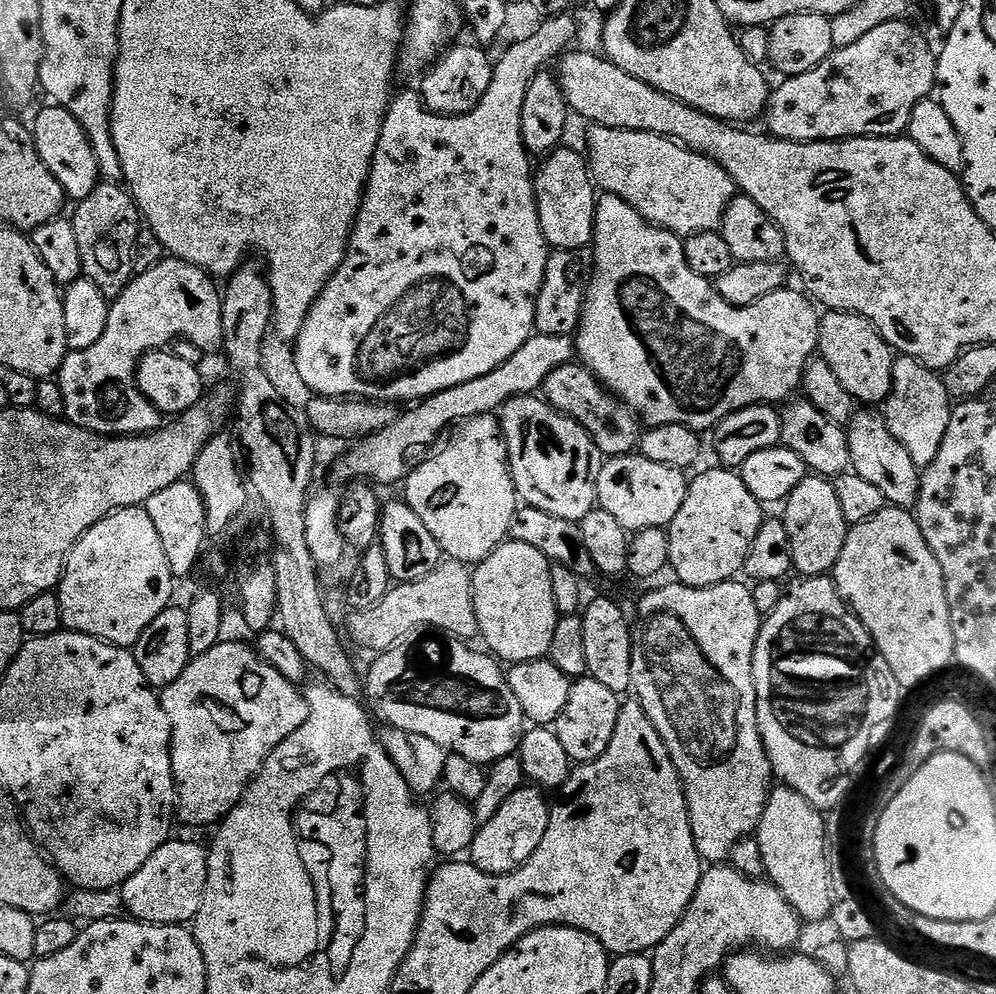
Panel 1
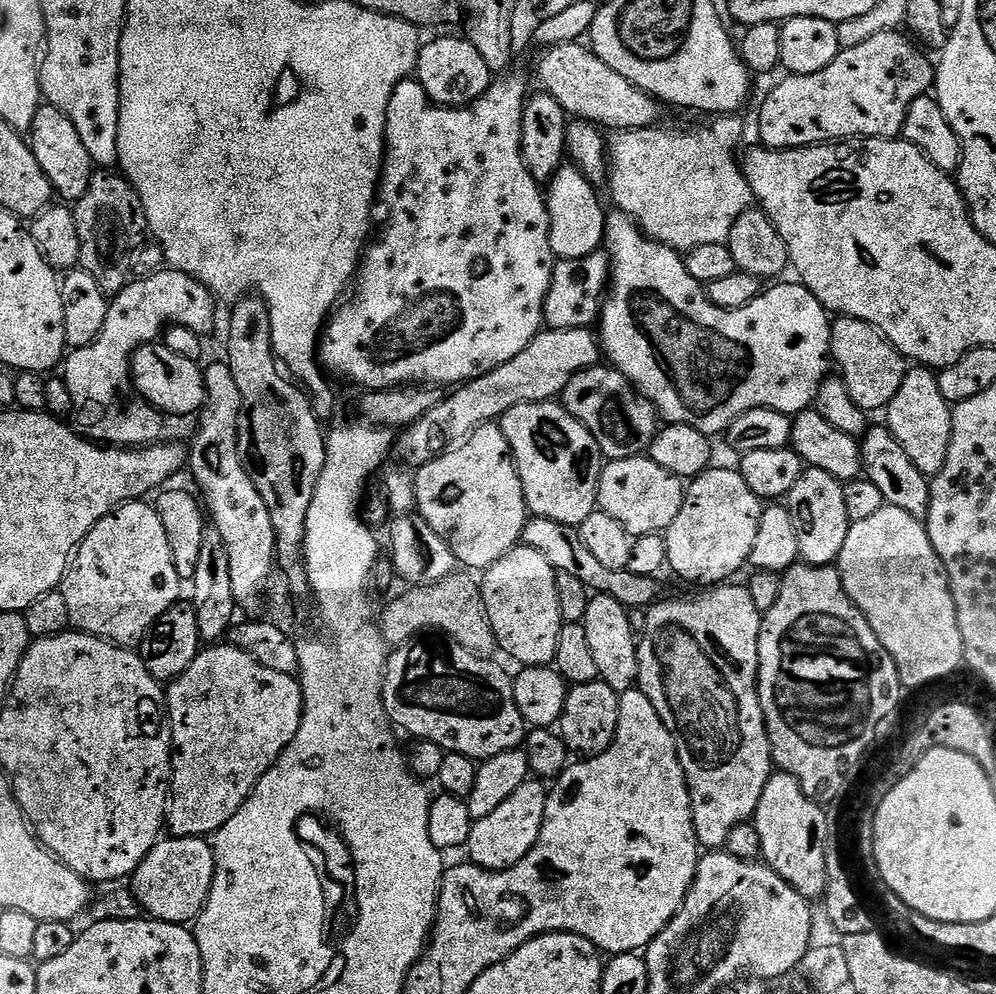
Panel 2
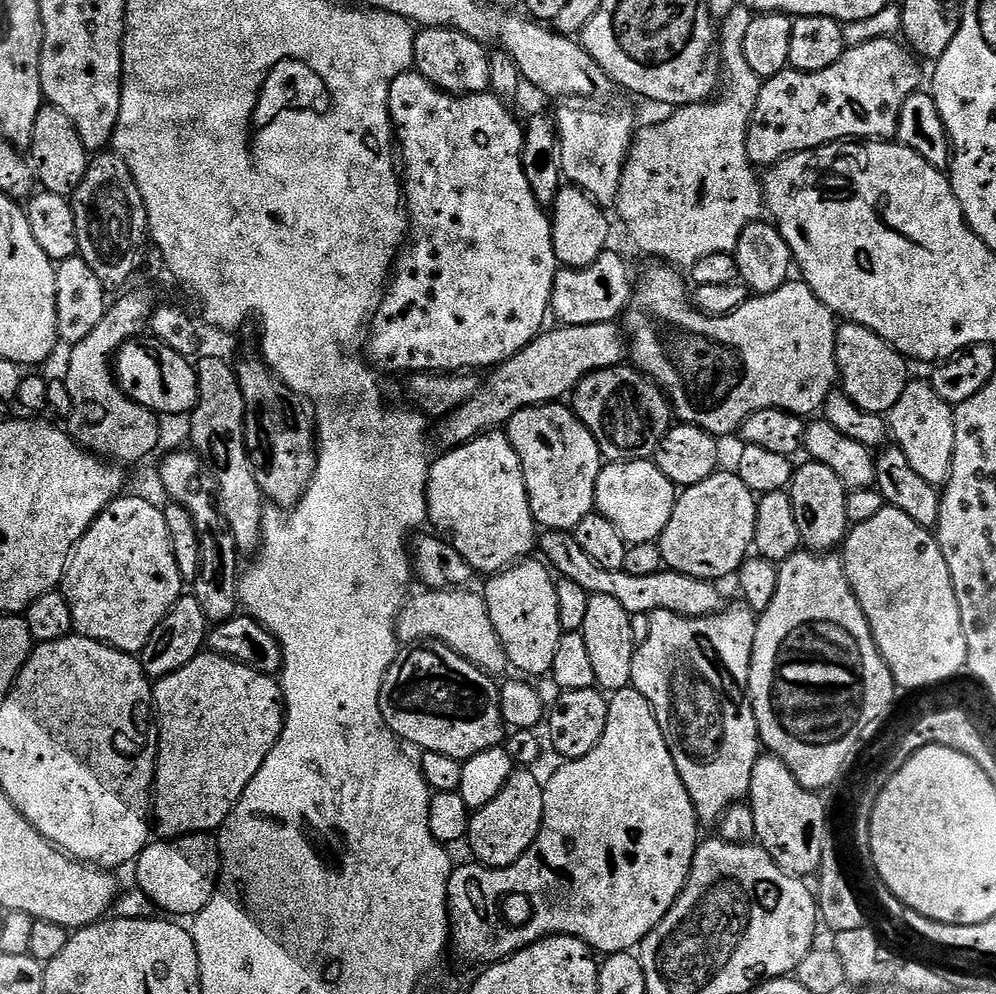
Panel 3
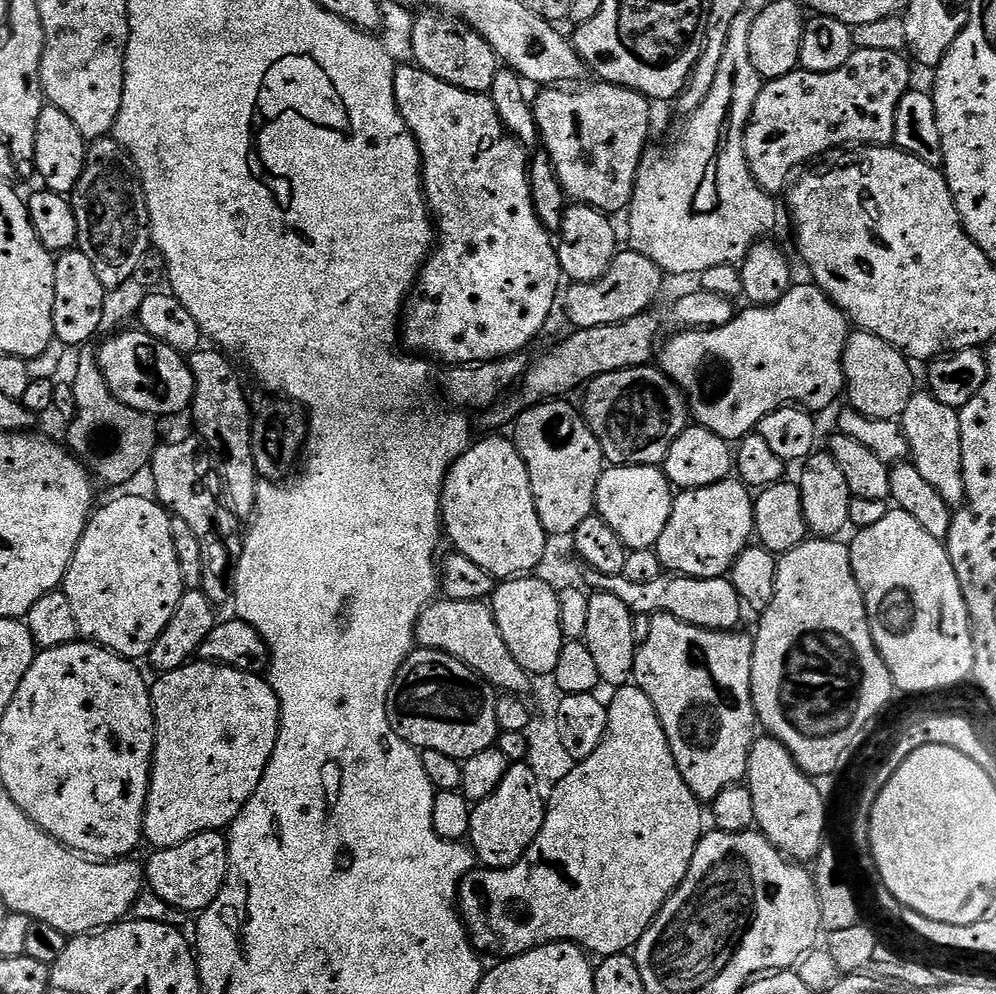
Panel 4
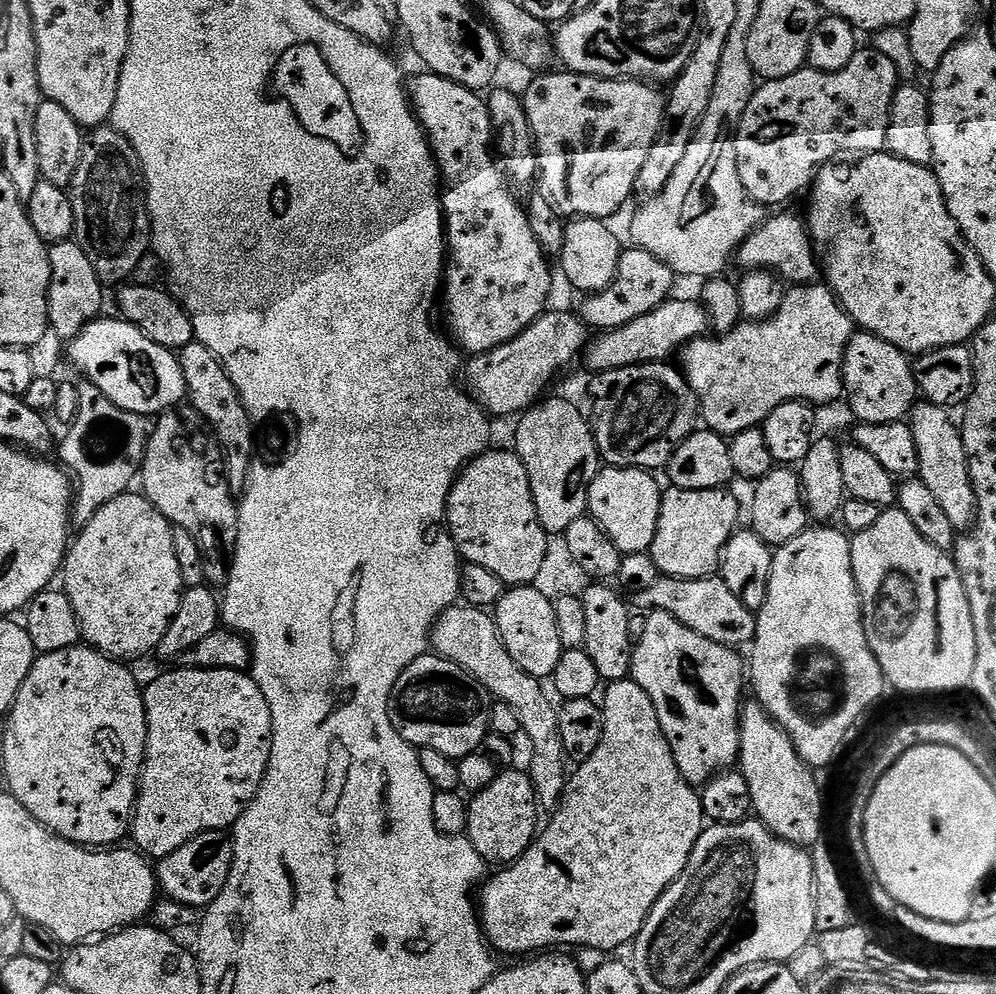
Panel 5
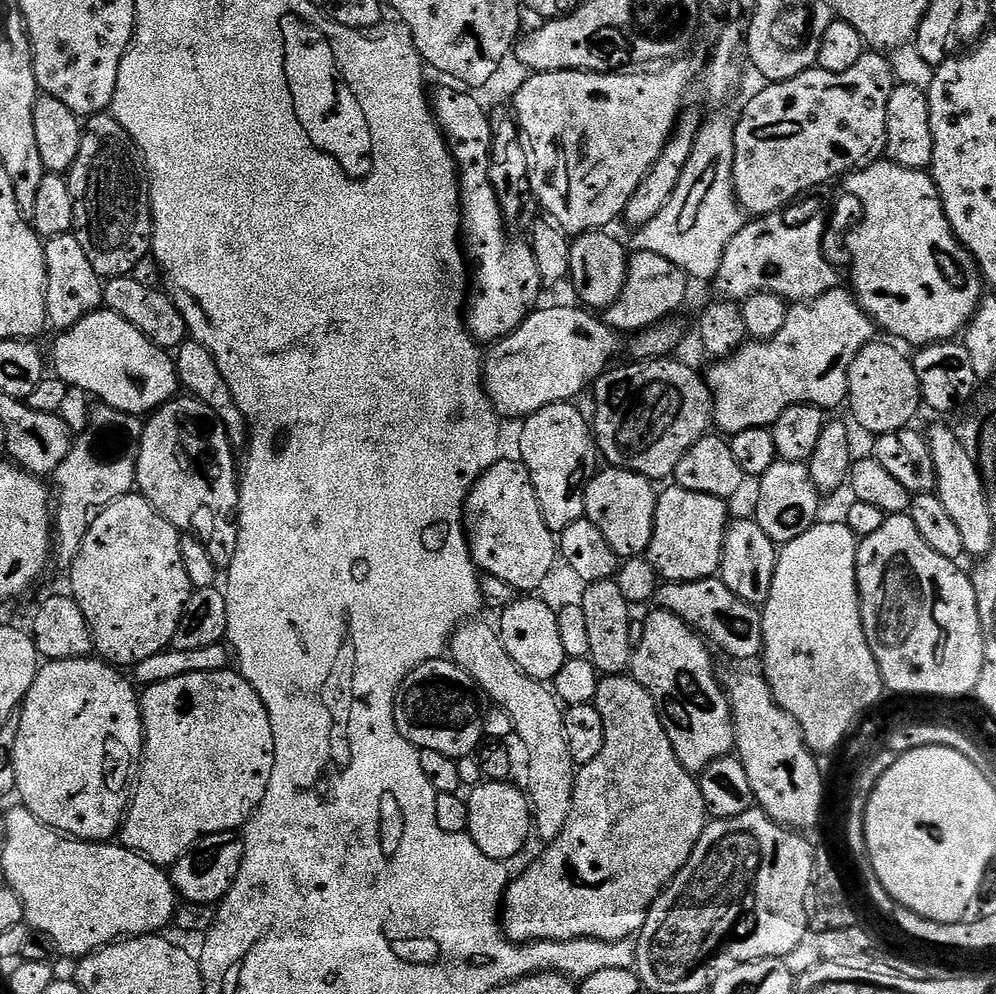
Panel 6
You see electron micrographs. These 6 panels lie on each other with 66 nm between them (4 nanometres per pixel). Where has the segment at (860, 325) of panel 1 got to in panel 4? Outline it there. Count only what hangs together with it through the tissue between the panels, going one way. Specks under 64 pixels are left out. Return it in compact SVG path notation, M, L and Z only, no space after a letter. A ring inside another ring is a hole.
M853 331L844 347L847 403L869 420L896 420L914 395L911 366L909 357L882 338L869 332Z

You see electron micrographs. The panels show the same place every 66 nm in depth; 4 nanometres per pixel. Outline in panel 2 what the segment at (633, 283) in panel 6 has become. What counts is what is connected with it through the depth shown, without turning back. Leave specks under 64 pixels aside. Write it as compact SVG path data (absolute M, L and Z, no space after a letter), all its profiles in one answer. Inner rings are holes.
M607 251L586 254L586 258L577 260L556 260L544 303L544 324L554 330L591 329L599 321L609 287L610 257Z

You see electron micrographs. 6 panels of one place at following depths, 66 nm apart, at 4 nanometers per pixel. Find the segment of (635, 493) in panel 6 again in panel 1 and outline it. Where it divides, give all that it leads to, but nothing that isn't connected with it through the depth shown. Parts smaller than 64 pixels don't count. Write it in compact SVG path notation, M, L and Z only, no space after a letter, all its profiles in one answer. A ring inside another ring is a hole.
M639 454L613 456L605 459L598 474L596 499L599 507L611 514L630 534L651 528L667 529L674 518L678 518L682 502L686 502L689 483L689 477L674 466L650 462L650 458Z

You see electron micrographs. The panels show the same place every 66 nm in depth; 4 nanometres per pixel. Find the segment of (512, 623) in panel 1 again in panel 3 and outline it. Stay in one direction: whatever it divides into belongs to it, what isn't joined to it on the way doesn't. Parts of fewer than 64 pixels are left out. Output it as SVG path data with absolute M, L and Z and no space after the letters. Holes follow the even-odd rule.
M528 558L495 573L489 579L492 581L482 589L490 622L494 622L494 630L498 630L498 638L502 642L504 653L508 655L509 665L528 678L547 677L551 673L554 654L562 635L558 622L556 580L543 563L535 564L534 561L535 559Z

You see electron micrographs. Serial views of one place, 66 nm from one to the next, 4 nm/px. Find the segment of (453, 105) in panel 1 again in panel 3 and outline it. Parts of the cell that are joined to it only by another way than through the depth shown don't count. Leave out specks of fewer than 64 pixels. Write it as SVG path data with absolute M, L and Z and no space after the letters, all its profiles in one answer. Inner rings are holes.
M425 28L416 32L412 59L415 71L421 72L435 88L449 92L451 96L476 96L489 91L489 55L485 45L455 28Z

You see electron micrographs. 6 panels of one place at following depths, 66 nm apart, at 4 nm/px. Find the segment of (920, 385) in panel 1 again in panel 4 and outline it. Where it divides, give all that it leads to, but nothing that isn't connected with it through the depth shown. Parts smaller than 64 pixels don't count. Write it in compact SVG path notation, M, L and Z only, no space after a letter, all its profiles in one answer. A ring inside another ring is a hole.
M917 391L906 402L906 410L898 418L898 423L906 434L910 463L942 494L949 506L964 504L964 483L962 482L962 430L957 409L942 406L927 391Z

